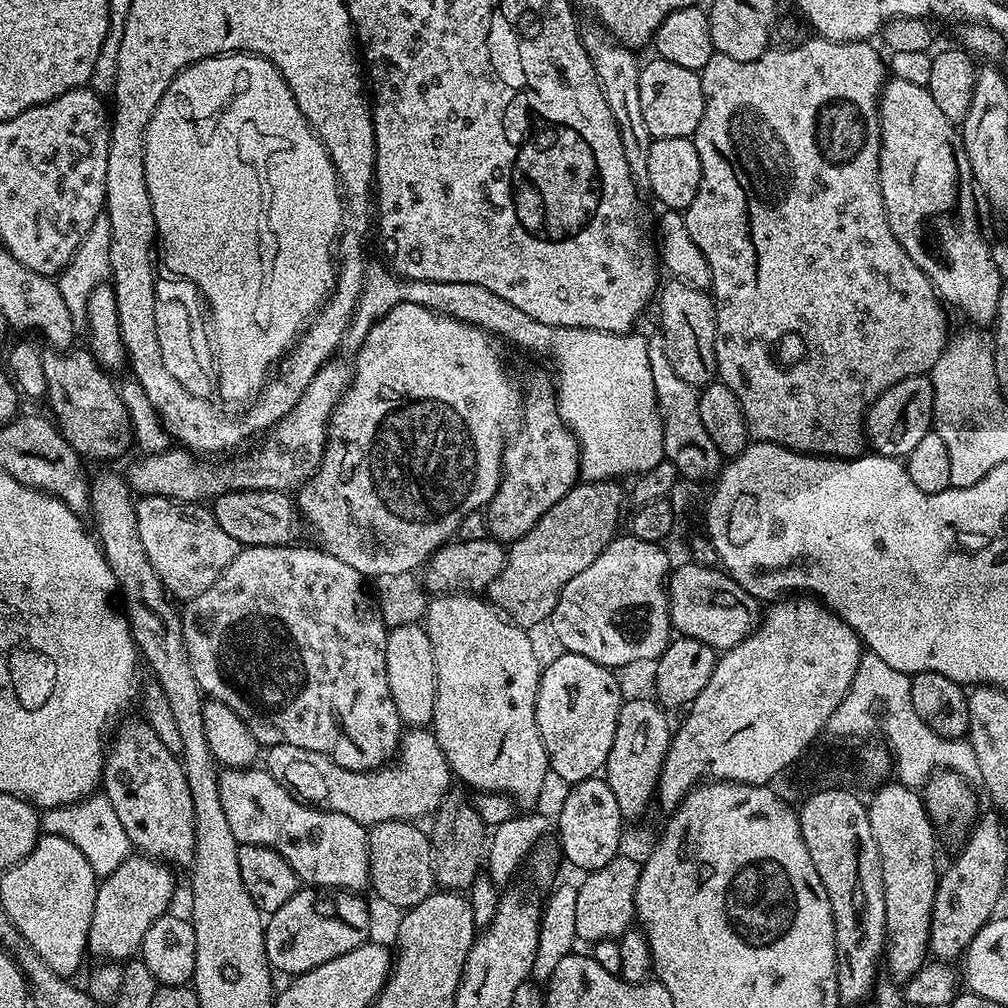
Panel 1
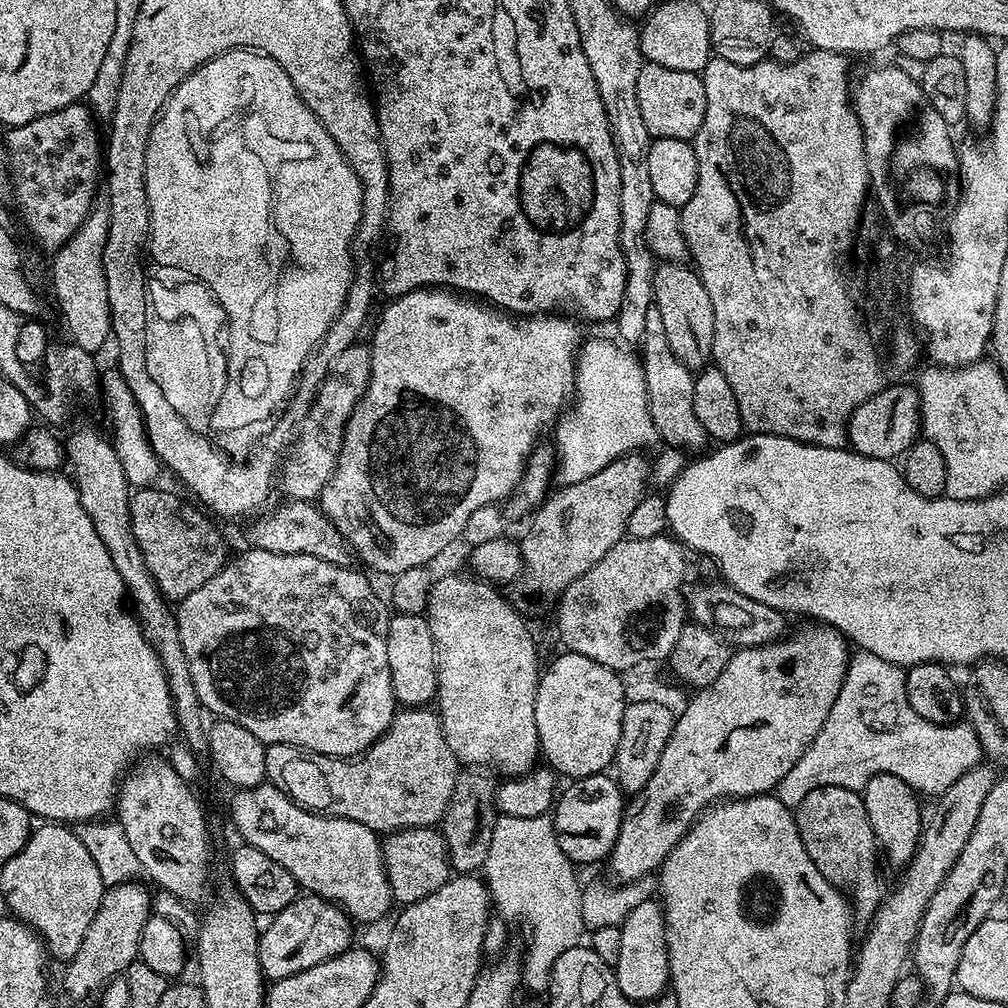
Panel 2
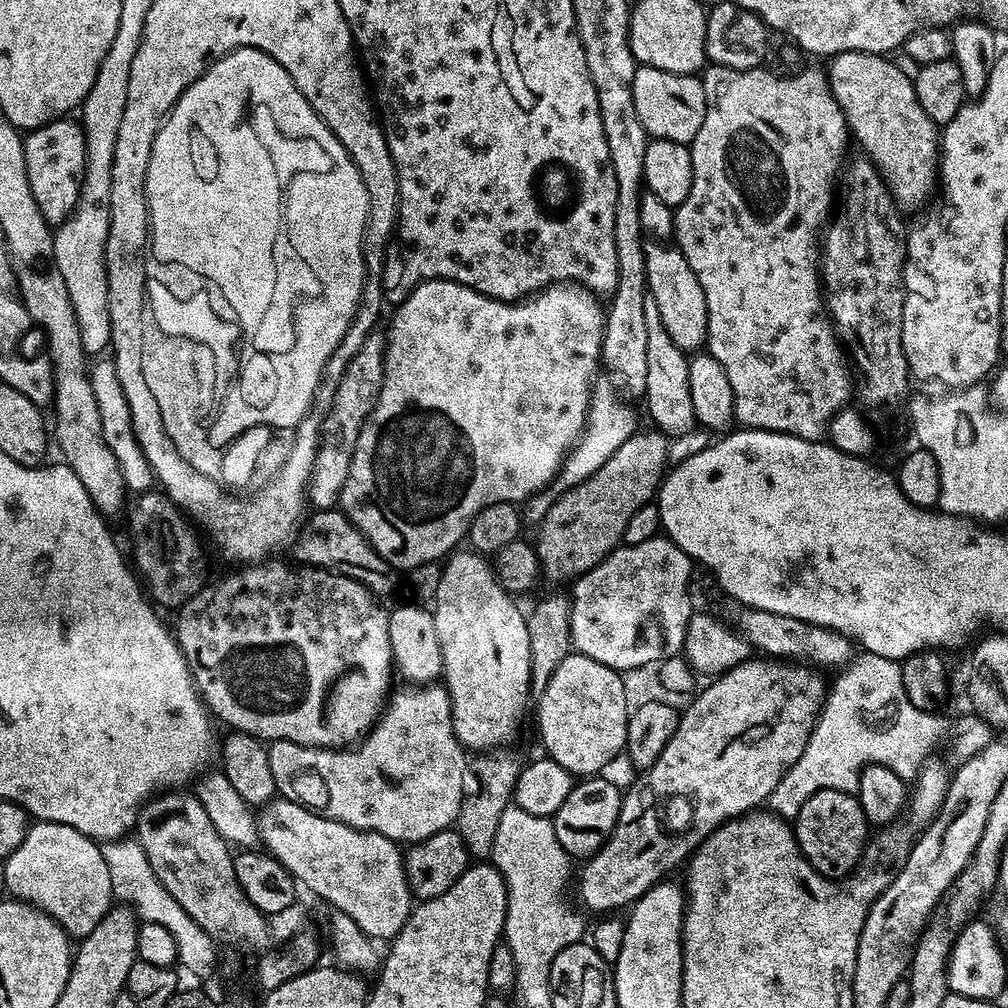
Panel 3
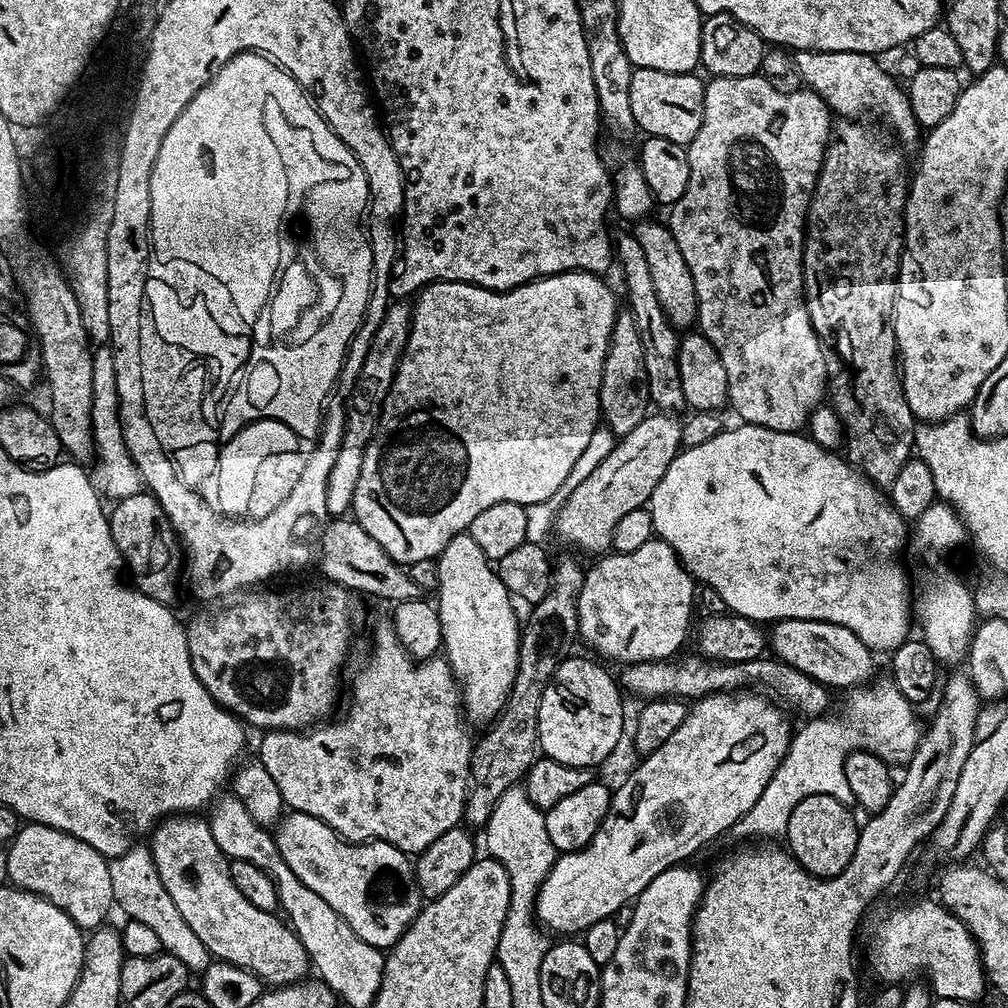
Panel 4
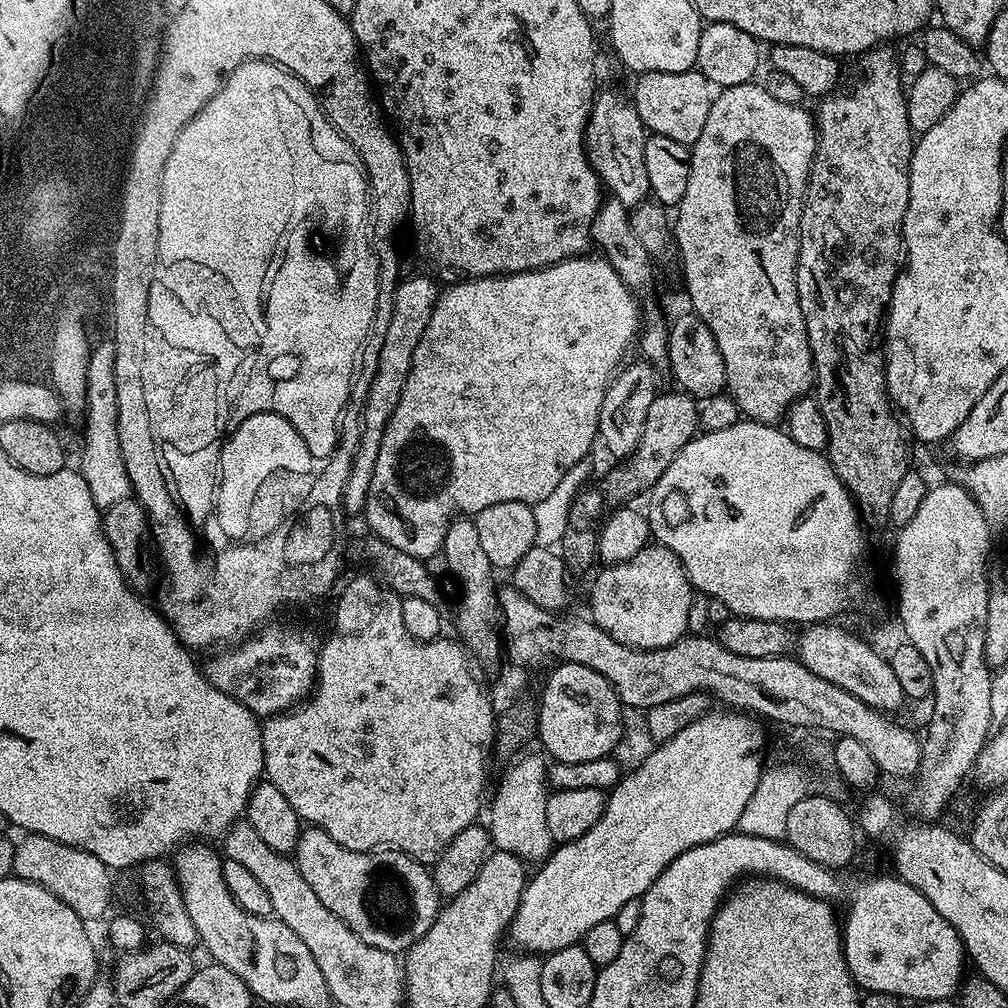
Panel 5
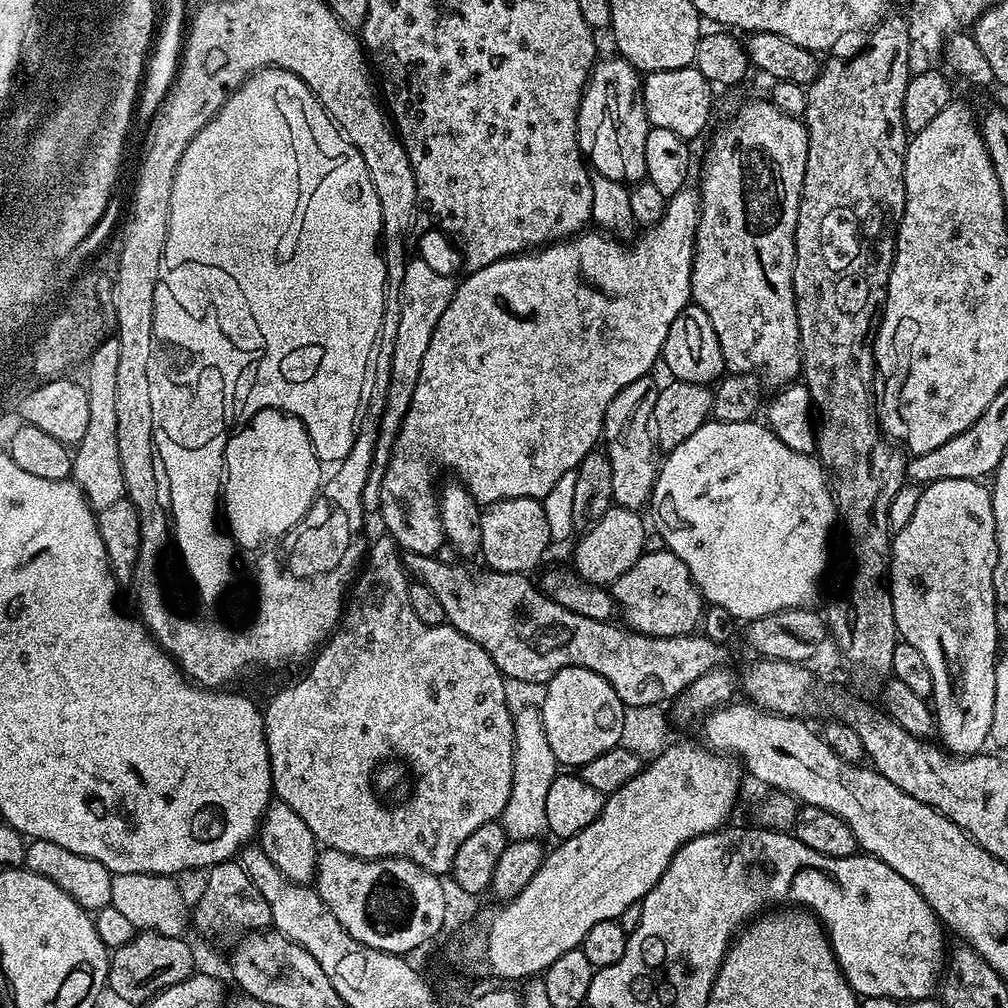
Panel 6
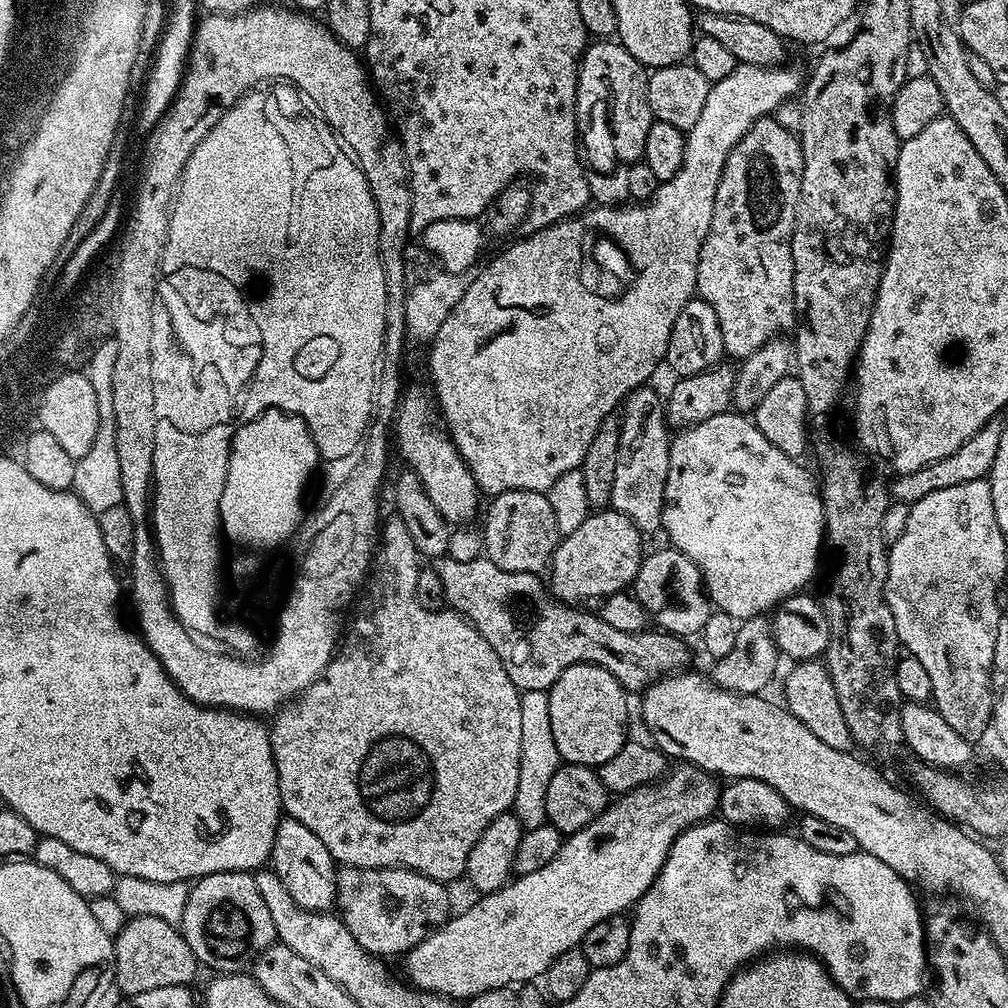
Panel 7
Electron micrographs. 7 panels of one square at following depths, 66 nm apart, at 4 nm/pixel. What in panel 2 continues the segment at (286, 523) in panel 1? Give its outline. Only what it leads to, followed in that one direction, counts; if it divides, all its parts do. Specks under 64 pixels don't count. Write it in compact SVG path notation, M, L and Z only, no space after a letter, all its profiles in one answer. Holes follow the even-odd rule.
M288 498L285 501L277 506L276 512L265 511L264 520L249 526L247 543L251 547L270 550L274 554L310 554L343 568L353 563L354 553L344 541L344 535L319 506L306 500Z

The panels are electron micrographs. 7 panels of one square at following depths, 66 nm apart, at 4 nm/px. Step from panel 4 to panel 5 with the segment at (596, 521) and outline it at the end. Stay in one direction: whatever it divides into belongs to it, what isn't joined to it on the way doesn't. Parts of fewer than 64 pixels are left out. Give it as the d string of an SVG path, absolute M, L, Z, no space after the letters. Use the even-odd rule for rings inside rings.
M679 390L672 392L661 391L650 402L650 414L646 414L646 426L644 434L641 436L638 446L632 455L627 457L617 468L612 468L608 472L608 477L604 480L602 491L609 501L628 502L631 496L647 493L653 484L666 474L666 466L674 462L674 458L697 435L700 428L700 409L697 401L688 393Z

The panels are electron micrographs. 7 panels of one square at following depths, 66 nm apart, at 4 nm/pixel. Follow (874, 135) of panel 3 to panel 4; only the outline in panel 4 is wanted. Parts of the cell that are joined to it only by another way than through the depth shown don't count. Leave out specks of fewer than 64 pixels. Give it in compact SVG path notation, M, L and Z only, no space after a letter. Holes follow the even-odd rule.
M798 50L793 56L796 72L800 75L799 83L808 91L817 92L837 117L881 116L896 131L895 139L901 145L912 144L916 139L917 143L921 139L922 129L914 118L914 110L908 101L907 91L901 87L891 71L888 73L880 69L880 64L876 61L879 59L875 55L852 51Z

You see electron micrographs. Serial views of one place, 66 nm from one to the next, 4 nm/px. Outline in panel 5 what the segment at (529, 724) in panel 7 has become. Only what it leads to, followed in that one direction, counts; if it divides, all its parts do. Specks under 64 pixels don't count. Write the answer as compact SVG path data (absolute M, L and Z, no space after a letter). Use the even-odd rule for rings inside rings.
M532 752L529 756L521 755L516 758L521 760L511 761L513 764L509 766L496 788L496 797L492 800L492 817L486 820L486 831L491 843L499 851L514 854L525 862L543 862L554 851L550 826L546 822L546 802L550 795L549 765L545 757L537 752Z

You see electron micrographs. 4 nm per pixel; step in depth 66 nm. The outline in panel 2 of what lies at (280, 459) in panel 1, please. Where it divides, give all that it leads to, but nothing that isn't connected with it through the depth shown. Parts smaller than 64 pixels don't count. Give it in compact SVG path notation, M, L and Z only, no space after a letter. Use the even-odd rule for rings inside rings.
M353 346L346 349L328 369L328 375L315 389L316 401L307 409L300 428L300 437L296 440L296 449L282 464L284 488L294 500L315 501L320 491L330 482L336 469L340 452L344 449L344 429L352 411L364 397L372 373L372 353L367 347Z

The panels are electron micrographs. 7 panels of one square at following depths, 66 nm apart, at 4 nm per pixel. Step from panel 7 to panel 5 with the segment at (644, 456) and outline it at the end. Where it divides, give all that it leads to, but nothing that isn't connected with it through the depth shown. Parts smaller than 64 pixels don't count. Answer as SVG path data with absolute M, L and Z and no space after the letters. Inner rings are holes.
M636 358L636 361L630 364L621 367L608 383L606 398L602 398L602 410L598 414L599 443L604 443L604 448L610 455L620 456L616 458L627 458L632 455L644 434L646 414L650 414L650 402L654 402L658 395L657 369L643 358Z

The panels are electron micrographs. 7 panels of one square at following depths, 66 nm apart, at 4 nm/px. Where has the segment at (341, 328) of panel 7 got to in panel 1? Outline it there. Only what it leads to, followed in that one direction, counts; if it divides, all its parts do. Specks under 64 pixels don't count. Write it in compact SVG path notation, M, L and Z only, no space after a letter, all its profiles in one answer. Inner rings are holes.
M225 54L223 56L208 56L204 60L194 62L188 68L181 70L179 74L170 82L170 86L166 90L166 94L162 94L162 98L158 102L158 106L154 110L154 114L150 118L150 122L146 126L146 134L144 135L144 169L146 170L146 190L148 197L152 203L154 212L154 222L156 223L156 239L158 241L158 256L162 261L163 267L180 272L183 276L188 276L196 280L199 287L204 288L209 299L212 301L212 307L215 309L216 319L213 322L212 329L214 350L219 352L221 368L224 372L228 372L228 396L232 396L232 392L252 392L256 386L260 384L261 376L263 376L265 368L269 361L277 356L277 353L284 350L286 352L296 343L301 332L308 327L310 321L315 317L316 313L324 306L324 301L332 294L332 289L336 286L336 269L337 261L334 259L334 245L337 243L338 237L344 226L344 217L346 215L346 205L340 187L340 180L336 177L336 167L330 158L330 154L326 150L326 146L318 137L316 131L308 124L308 119L302 114L302 110L298 110L298 102L294 98L294 94L290 90L290 86L284 81L284 76L275 68L265 56L255 54ZM240 324L244 324L244 328L252 328L252 332L240 332ZM232 368L236 368L236 376L240 376L240 368L244 368L244 380L232 380Z

